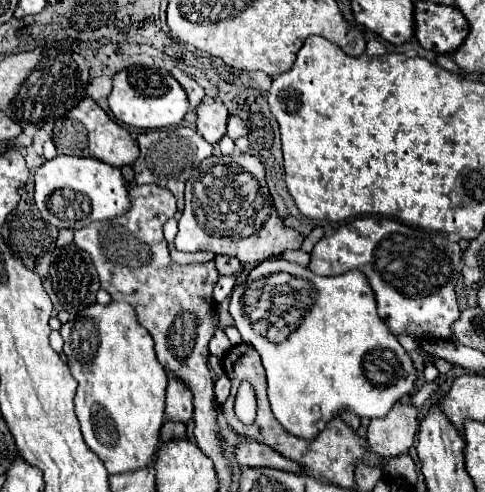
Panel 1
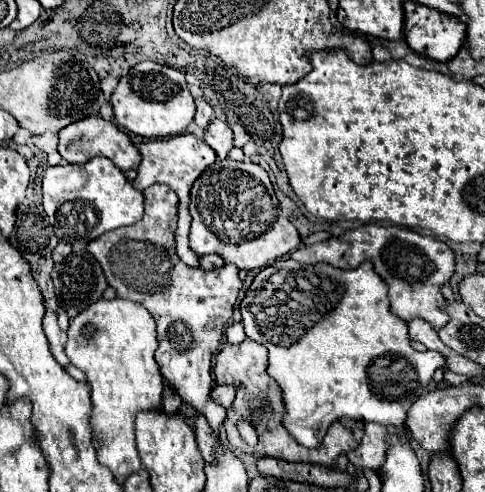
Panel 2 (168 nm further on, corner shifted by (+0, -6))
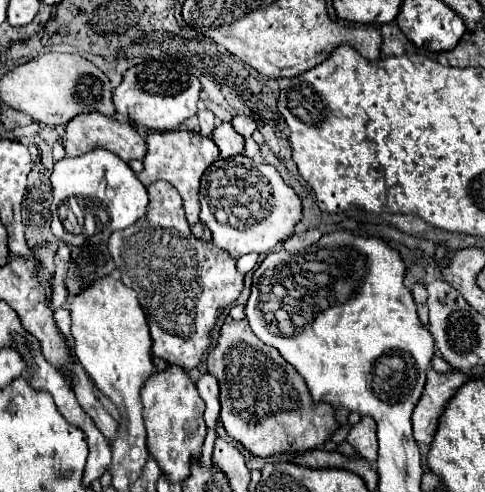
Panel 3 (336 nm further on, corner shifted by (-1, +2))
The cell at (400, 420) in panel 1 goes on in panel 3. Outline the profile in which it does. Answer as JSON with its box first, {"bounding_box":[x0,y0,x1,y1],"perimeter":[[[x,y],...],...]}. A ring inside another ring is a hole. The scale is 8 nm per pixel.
{"bounding_box":[346,416,378,462],"perimeter":[[[362,416],[360,422],[352,426],[346,442],[352,444],[362,458],[366,458],[368,462],[376,462],[376,454],[378,454],[376,422],[370,416]]]}

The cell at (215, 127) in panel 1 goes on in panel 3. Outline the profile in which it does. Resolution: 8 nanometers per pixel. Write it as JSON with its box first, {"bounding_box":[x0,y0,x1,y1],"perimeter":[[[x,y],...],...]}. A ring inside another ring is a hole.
{"bounding_box":[212,122,244,158],"perimeter":[[[220,122],[220,124],[214,128],[212,140],[216,142],[222,158],[230,158],[230,156],[244,154],[244,138],[242,138],[242,136],[232,128],[232,124],[228,124],[228,122]]]}

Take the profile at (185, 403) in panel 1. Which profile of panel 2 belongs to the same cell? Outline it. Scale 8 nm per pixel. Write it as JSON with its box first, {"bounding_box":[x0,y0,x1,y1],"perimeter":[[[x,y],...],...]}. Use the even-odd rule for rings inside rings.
{"bounding_box":[193,414,213,462],"perimeter":[[[201,414],[193,416],[193,428],[195,428],[195,438],[197,438],[197,446],[201,456],[211,462],[213,460],[213,432],[209,430],[207,420]]]}

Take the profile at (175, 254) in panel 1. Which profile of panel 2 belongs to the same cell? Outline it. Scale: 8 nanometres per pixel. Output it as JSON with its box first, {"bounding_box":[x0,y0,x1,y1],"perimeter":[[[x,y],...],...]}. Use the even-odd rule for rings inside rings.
{"bounding_box":[131,134,215,266],"perimeter":[[[179,134],[179,136],[173,136],[173,138],[163,138],[163,140],[147,140],[147,142],[141,142],[139,144],[139,152],[143,156],[139,168],[137,168],[137,178],[131,182],[133,188],[137,190],[145,190],[147,186],[151,184],[165,184],[169,188],[175,190],[179,198],[178,203],[178,220],[177,230],[175,230],[175,252],[177,256],[187,264],[187,266],[199,266],[199,258],[193,256],[191,248],[189,248],[189,240],[187,240],[187,234],[189,234],[189,210],[187,210],[187,204],[189,204],[189,190],[193,186],[193,182],[197,180],[197,176],[209,166],[215,162],[215,152],[211,146],[207,146],[201,138],[193,136],[193,134]]]}

